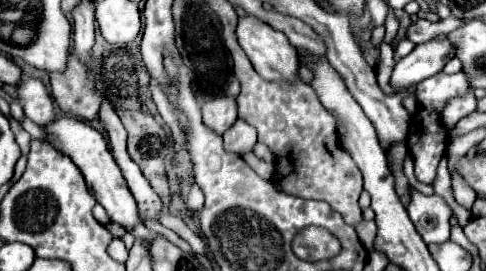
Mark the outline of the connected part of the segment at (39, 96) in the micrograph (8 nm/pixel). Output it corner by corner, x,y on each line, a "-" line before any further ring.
23,75
17,85
17,99
23,105
25,116
37,125
49,125
56,119
51,95
39,79

